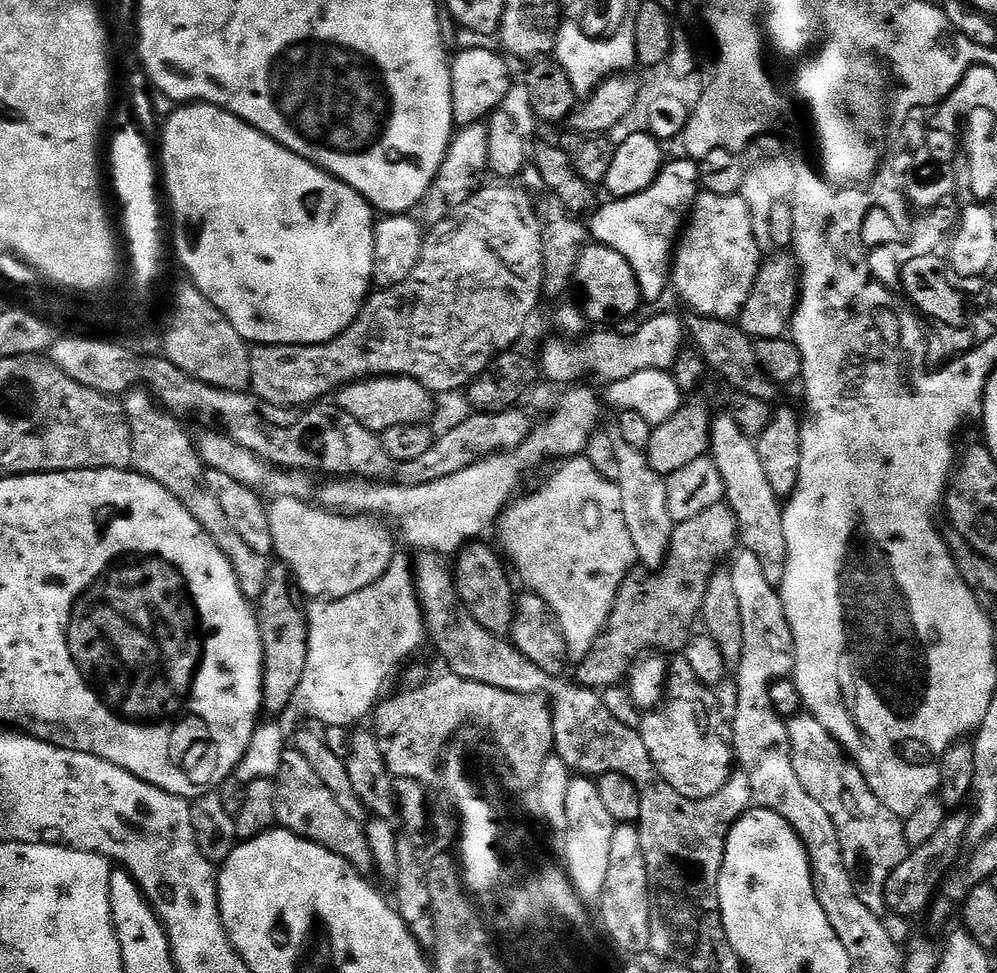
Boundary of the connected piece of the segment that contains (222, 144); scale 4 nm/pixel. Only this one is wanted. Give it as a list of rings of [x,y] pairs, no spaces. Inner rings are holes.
[[[193,102],[177,107],[173,114],[163,121],[162,128],[163,126],[162,184],[168,187],[168,200],[172,203],[173,214],[176,215],[176,256],[188,271],[187,279],[229,320],[242,339],[253,345],[329,344],[349,331],[361,315],[360,307],[368,296],[368,287],[371,289],[374,284],[372,271],[377,217],[372,205],[335,176],[323,172],[310,161],[291,152],[289,148],[284,148],[269,136],[262,135],[245,120],[240,120],[222,108],[215,108],[213,104]]]

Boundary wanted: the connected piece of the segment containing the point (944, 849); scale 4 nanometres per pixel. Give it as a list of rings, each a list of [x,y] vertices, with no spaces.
[[[956,810],[945,815],[942,826],[938,826],[938,834],[934,834],[934,838],[930,838],[930,842],[926,842],[921,848],[915,849],[911,853],[912,868],[903,869],[903,872],[905,871],[904,880],[900,877],[899,871],[892,872],[890,878],[886,878],[884,906],[889,913],[892,911],[896,916],[916,916],[927,906],[928,899],[930,899],[930,904],[936,883],[955,866],[960,851],[963,850],[964,844],[966,845],[969,817],[969,813],[967,811],[964,813],[964,810]]]

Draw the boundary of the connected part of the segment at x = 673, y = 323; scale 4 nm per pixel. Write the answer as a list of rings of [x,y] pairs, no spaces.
[[[652,316],[637,332],[623,336],[620,332],[596,332],[580,339],[552,340],[538,355],[538,367],[546,381],[554,380],[563,386],[572,386],[583,376],[605,376],[605,381],[630,378],[638,370],[671,369],[681,355],[680,343],[686,340],[686,324],[676,316]]]

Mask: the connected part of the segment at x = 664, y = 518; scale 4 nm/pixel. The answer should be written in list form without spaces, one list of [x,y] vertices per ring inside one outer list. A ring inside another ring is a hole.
[[[609,431],[608,437],[612,443],[614,466],[604,472],[604,477],[616,484],[618,494],[622,494],[622,518],[626,518],[626,530],[630,530],[630,542],[634,542],[637,561],[645,569],[659,570],[668,556],[674,527],[670,506],[666,506],[665,477],[657,474],[648,464],[647,455],[626,442],[619,431]]]

